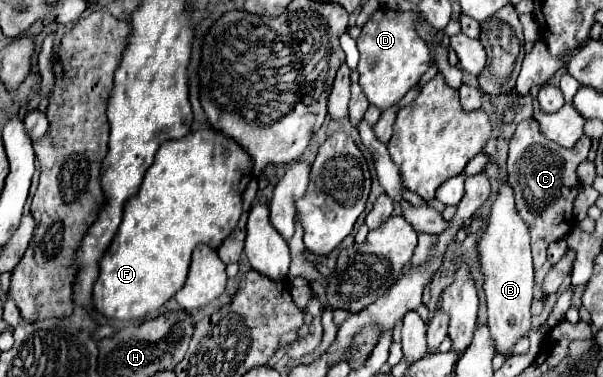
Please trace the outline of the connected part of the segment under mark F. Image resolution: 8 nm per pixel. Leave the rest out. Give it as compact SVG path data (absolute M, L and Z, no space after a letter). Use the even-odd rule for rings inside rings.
M215 129L189 131L185 137L163 143L153 165L147 169L139 191L127 199L123 209L123 221L99 261L99 277L93 285L93 305L97 313L109 319L139 319L151 311L157 311L169 301L185 283L191 253L199 243L207 243L217 249L225 237L237 227L241 215L241 195L251 181L253 161L247 151Z

